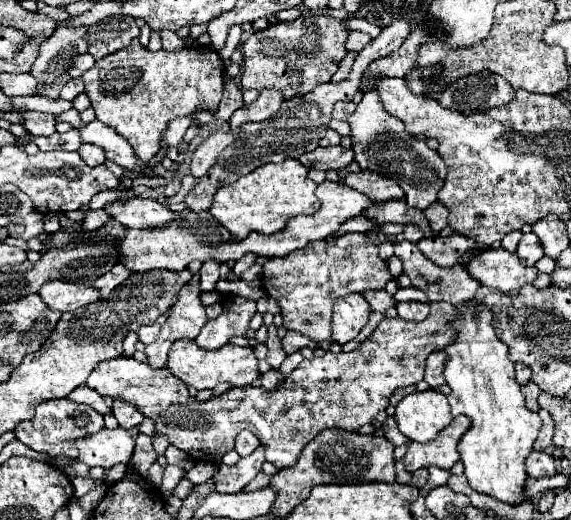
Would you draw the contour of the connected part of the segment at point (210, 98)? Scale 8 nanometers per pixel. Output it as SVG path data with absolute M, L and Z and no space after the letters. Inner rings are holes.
M133 39L129 47L95 61L93 69L83 73L83 81L97 119L125 137L137 159L149 163L161 149L161 135L171 119L191 115L197 107L217 111L225 87L223 71L219 53L209 47L191 45L179 51L151 53L139 39Z

